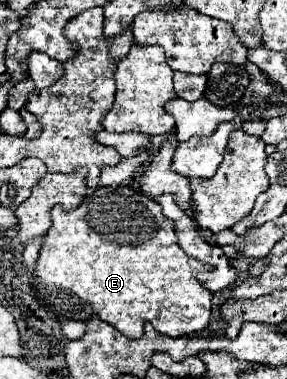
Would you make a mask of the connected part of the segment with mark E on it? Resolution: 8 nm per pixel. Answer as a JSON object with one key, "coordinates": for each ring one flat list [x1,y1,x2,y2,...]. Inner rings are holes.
{"coordinates":[[101,186,71,212,65,212,61,206,51,208,51,228,43,240,35,266,35,288,37,298,43,304,49,304,55,314,65,318,87,320,91,314,97,314,103,322,111,324,127,338,141,338,143,324,149,320,155,330,175,338,205,330,211,322,213,294,197,280,197,274,203,270,211,270,211,266,181,250,175,234,175,222,163,216,157,202,133,188]]}

